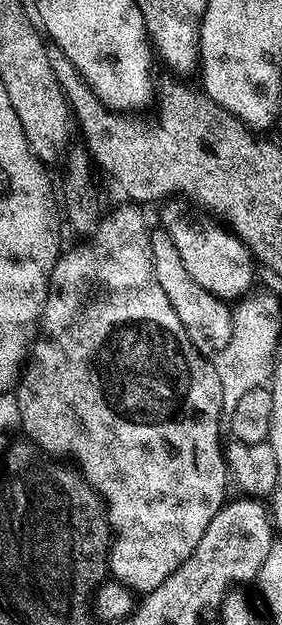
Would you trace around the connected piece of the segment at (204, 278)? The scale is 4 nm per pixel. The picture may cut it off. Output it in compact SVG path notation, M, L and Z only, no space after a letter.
M182 217L168 225L168 232L180 251L180 257L184 259L184 265L188 267L188 273L202 287L223 299L231 299L230 297L234 296L237 298L253 286L250 285L254 281L254 269L250 266L252 254L229 228L223 227L217 220L209 220L194 217L189 221L188 218Z

